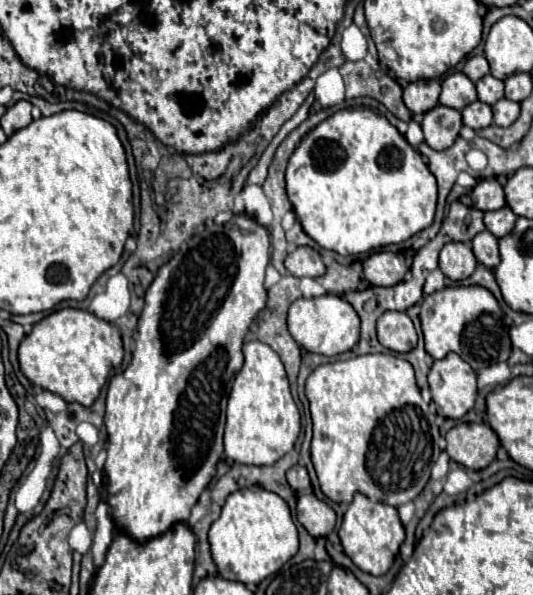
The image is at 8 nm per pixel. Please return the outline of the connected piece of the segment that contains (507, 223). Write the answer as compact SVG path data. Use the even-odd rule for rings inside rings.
M509 206L501 208L501 210L495 210L495 212L485 212L485 228L495 236L495 238L503 238L505 234L509 234L515 226L515 220L517 216L509 210Z

